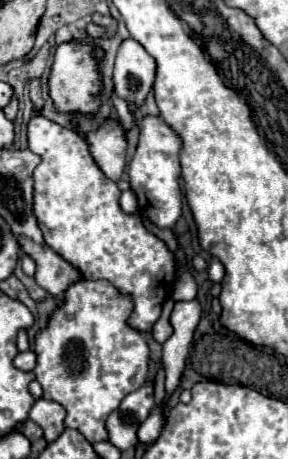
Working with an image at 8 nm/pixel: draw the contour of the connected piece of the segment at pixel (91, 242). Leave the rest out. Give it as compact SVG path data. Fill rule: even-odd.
M37 115L27 125L29 149L41 157L41 163L33 171L33 213L37 225L45 237L45 243L61 255L67 263L71 263L83 279L107 279L121 295L129 295L133 301L133 313L129 317L129 327L151 333L153 323L161 315L161 305L169 297L175 283L175 255L173 251L147 227L143 225L141 215L125 213L119 207L119 187L109 181L101 169L95 165L93 157L87 151L85 141L73 131Z

